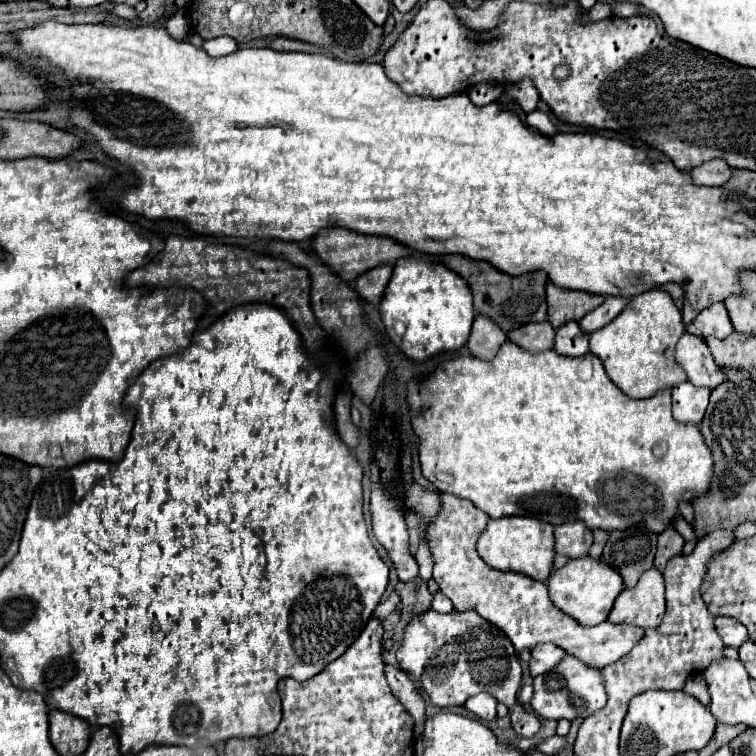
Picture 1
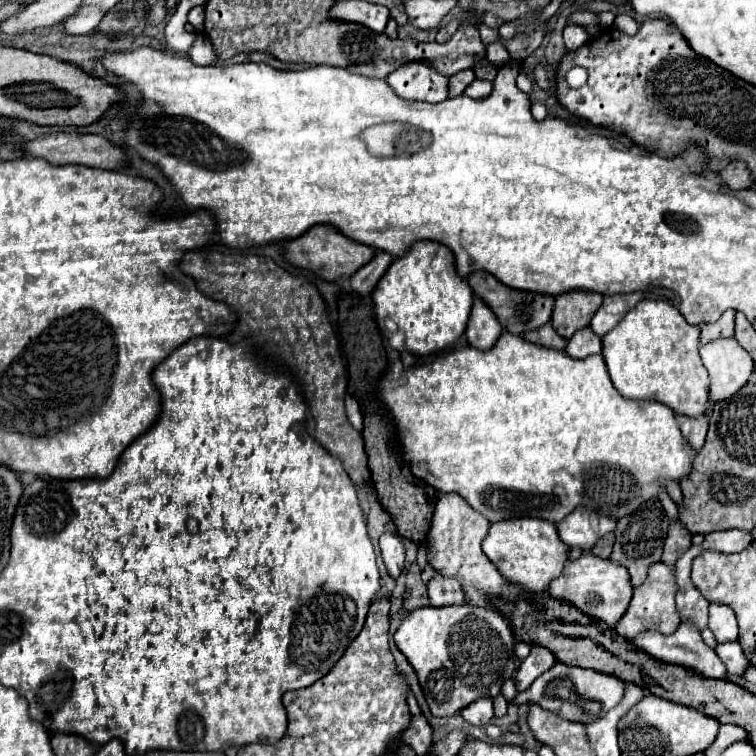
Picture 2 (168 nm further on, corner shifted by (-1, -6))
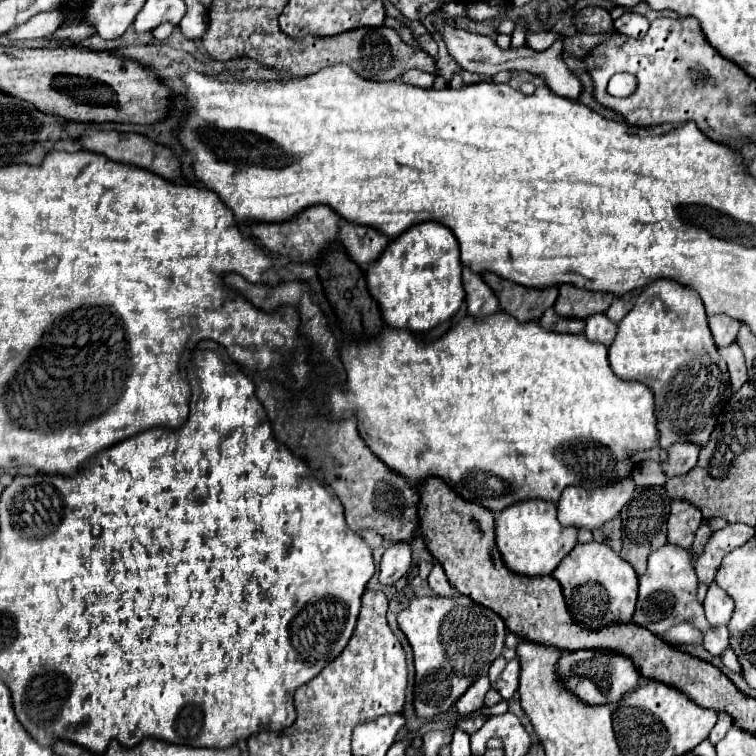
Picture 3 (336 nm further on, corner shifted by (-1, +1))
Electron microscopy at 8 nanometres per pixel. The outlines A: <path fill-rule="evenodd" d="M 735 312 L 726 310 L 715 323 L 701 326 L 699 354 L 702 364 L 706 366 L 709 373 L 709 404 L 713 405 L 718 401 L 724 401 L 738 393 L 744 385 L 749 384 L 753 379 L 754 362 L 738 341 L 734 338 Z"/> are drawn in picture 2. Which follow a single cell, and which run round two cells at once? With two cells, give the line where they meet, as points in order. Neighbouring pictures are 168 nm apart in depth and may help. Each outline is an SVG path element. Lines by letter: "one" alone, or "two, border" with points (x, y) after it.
A: two, border (733, 338), (723, 337), (701, 344)

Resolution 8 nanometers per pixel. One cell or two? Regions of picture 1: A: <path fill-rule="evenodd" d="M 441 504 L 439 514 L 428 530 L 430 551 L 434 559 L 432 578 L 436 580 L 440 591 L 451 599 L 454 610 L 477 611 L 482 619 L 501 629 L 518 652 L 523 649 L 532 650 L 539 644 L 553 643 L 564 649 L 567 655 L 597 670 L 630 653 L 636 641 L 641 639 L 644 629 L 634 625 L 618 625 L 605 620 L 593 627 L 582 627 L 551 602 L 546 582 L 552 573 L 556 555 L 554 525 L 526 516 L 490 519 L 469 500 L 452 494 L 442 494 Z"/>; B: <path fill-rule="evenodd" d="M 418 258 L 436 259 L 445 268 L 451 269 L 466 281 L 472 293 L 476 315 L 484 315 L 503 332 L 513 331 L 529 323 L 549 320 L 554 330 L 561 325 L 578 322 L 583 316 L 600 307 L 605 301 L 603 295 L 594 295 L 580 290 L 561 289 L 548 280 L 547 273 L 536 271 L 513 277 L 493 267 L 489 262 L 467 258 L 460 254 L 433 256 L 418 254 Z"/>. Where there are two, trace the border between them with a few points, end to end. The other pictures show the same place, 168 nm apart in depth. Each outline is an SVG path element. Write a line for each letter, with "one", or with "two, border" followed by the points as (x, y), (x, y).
A: two, border (489, 518), (475, 543), (475, 549), (480, 557), (496, 570), (521, 572), (545, 582)
B: two, border (549, 281), (545, 286), (548, 319)

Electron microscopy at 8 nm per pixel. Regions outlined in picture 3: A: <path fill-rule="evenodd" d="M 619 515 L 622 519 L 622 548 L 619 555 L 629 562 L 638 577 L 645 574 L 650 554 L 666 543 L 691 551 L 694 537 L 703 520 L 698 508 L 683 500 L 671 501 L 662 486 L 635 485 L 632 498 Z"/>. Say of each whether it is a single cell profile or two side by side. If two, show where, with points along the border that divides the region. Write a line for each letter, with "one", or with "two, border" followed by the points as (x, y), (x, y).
A: two, border (671, 501), (669, 514), (666, 518), (667, 542)

